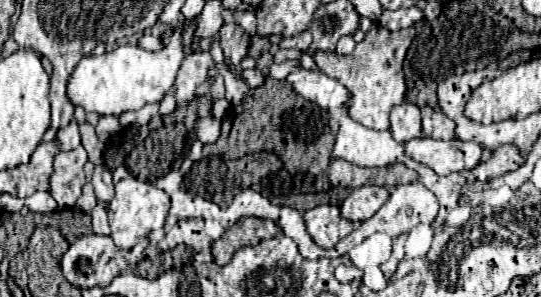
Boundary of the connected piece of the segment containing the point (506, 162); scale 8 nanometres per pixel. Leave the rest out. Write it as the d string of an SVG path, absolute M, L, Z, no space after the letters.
M501 146L495 152L491 152L491 156L487 160L481 162L485 166L479 164L475 170L479 174L479 180L487 182L487 180L493 180L507 172L517 170L523 162L525 162L525 156L519 152L517 146Z

